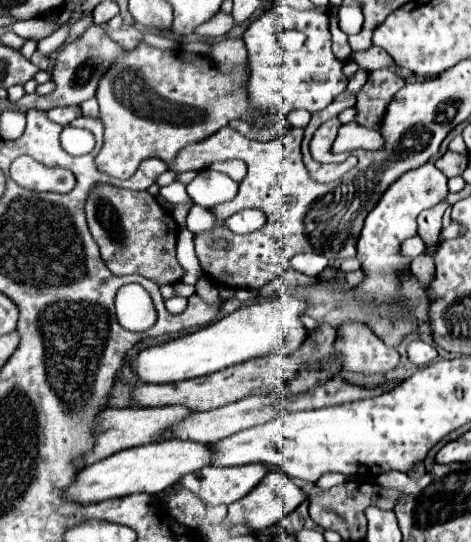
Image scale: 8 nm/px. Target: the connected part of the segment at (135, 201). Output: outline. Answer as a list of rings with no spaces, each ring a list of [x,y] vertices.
[[[108,183],[94,185],[86,199],[86,217],[90,233],[100,247],[100,255],[114,275],[138,273],[158,285],[178,283],[184,275],[176,261],[178,225],[148,191],[130,191]]]

